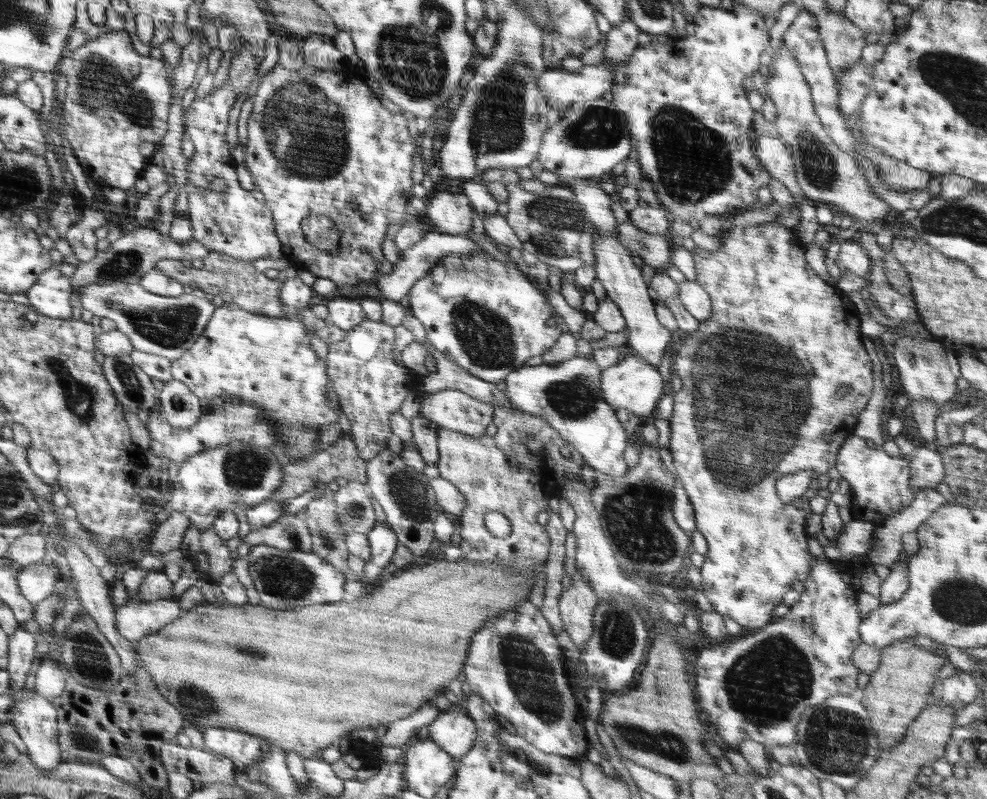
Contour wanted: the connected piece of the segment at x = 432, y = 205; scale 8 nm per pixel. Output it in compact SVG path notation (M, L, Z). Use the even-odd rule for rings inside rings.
M437 192L427 199L427 209L422 219L429 219L434 231L465 235L472 229L471 207L463 193Z

